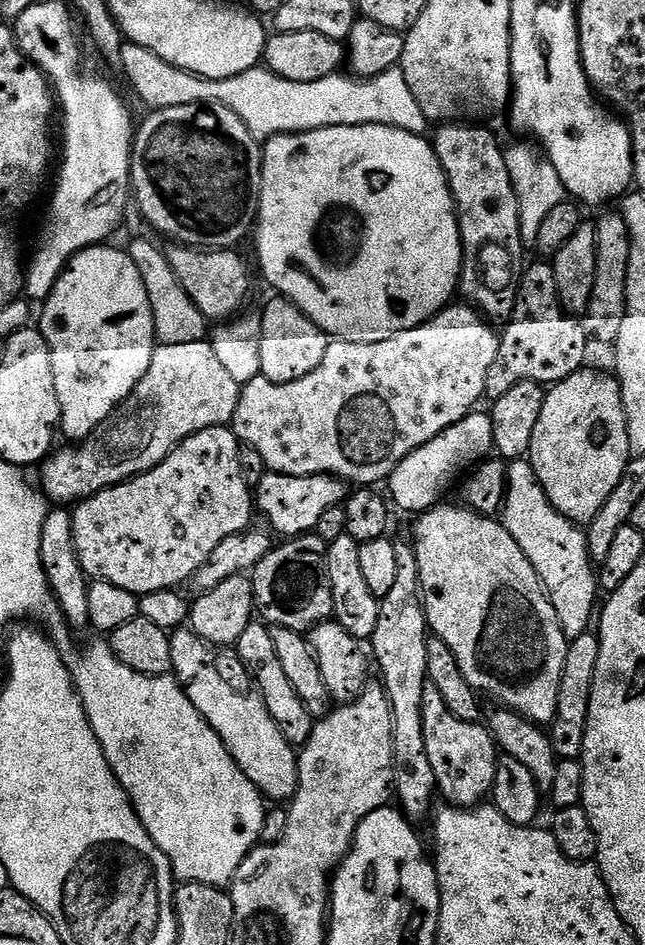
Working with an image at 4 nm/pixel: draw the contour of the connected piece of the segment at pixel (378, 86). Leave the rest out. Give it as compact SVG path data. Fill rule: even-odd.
M125 42L122 46L122 70L124 71L123 79L128 80L128 84L132 87L132 92L145 104L148 110L170 110L174 106L190 106L191 104L221 104L230 110L234 110L234 114L238 114L238 118L242 118L242 122L246 126L246 130L250 130L250 134L256 140L267 142L269 138L277 134L295 134L297 132L313 132L319 128L333 128L334 126L362 126L363 124L377 124L378 126L394 126L398 130L406 130L407 132L415 132L417 134L427 133L430 128L430 121L422 114L422 106L418 106L418 98L414 98L414 94L410 94L410 86L406 86L406 78L402 74L399 66L386 70L382 74L378 74L369 80L361 80L351 74L337 74L335 76L327 76L326 78L318 78L318 82L290 82L286 78L282 78L278 74L274 74L270 69L257 66L246 70L242 74L238 74L234 78L226 78L225 80L207 80L205 76L196 76L192 72L182 70L178 66L174 66L170 62L166 62L162 58L158 58L158 54L154 54L154 50L146 50L146 46L138 46L131 42Z

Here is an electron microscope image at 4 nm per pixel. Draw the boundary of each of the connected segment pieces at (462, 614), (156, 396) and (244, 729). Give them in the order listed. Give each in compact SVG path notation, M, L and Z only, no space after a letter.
M448 502L432 507L417 519L420 521L417 522L416 529L413 530L412 537L410 537L411 543L416 549L420 598L424 601L424 613L428 619L431 635L437 640L446 642L446 646L450 646L454 658L458 658L458 670L462 670L462 674L466 674L466 682L470 682L472 689L481 697L489 696L490 699L496 700L492 702L499 707L518 712L536 724L551 725L558 710L558 690L562 686L562 666L566 666L566 654L570 643L562 630L562 622L558 622L558 614L550 602L548 593L544 590L544 584L538 578L534 566L530 566L530 558L526 558L526 554L522 554L522 546L518 546L518 542L514 542L514 538L510 538L510 530L506 530L503 523L491 515L481 514L467 506L459 507L455 508Z
M208 340L186 342L182 346L159 345L150 370L142 374L142 382L134 386L124 403L79 446L53 451L43 461L44 495L57 505L68 506L149 472L186 438L202 430L231 425L241 387L222 366Z
M176 630L171 633L172 641L172 666L175 679L179 680L184 693L194 702L194 710L210 722L214 734L222 738L230 758L238 762L242 774L256 784L261 796L272 802L291 801L293 794L298 790L300 781L300 761L297 749L278 730L278 722L270 718L270 710L266 710L264 695L256 686L249 671L238 657L228 650L221 650L205 640L199 640L190 630Z

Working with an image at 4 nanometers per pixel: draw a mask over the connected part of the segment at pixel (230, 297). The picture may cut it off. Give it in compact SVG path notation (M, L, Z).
M173 243L167 249L168 261L178 282L182 282L182 287L186 289L186 294L190 294L194 306L198 306L198 310L202 310L209 321L227 321L245 307L244 299L248 296L248 264L238 253L239 251L230 248L201 250L178 243Z

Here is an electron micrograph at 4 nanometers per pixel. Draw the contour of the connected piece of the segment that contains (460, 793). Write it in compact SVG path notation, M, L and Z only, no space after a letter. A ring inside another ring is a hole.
M428 683L422 694L422 734L426 734L426 754L430 757L430 766L434 766L439 795L458 808L477 807L483 801L480 799L491 793L496 773L498 749L492 733L483 723L454 718L446 702L442 702L442 694Z

